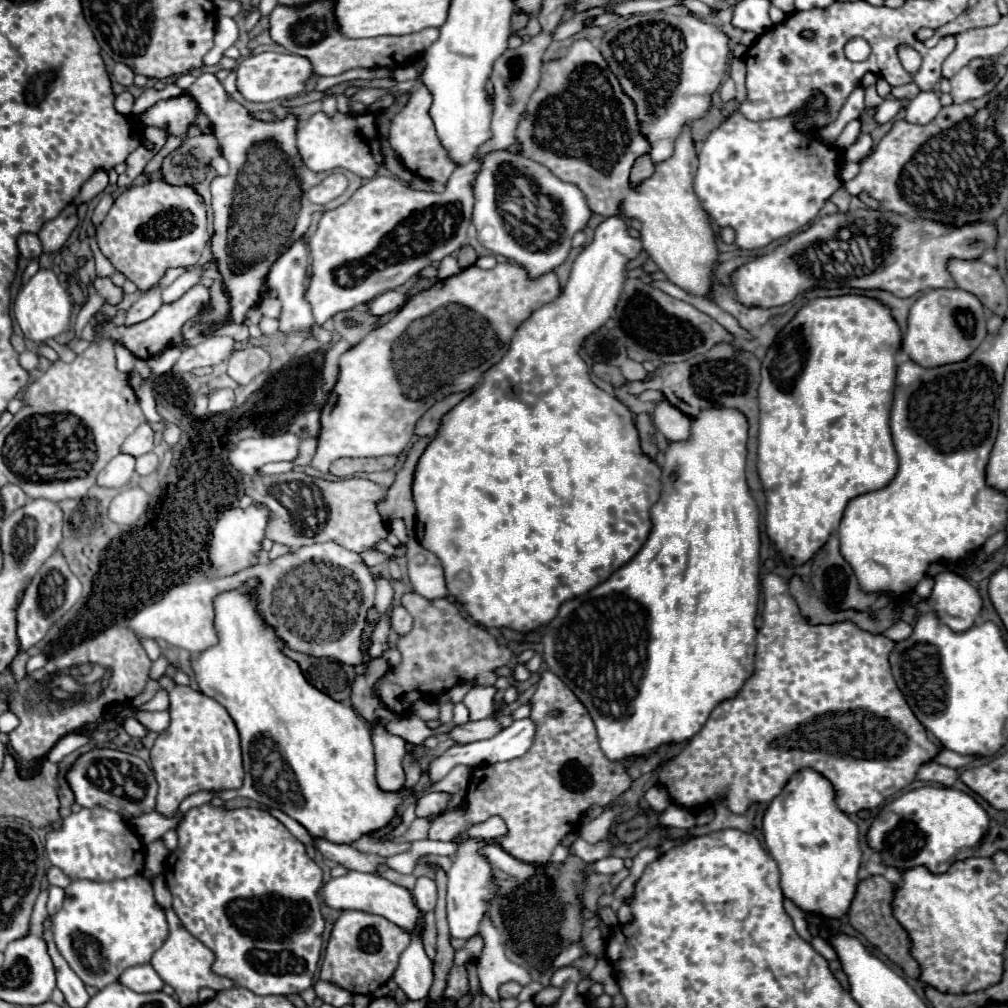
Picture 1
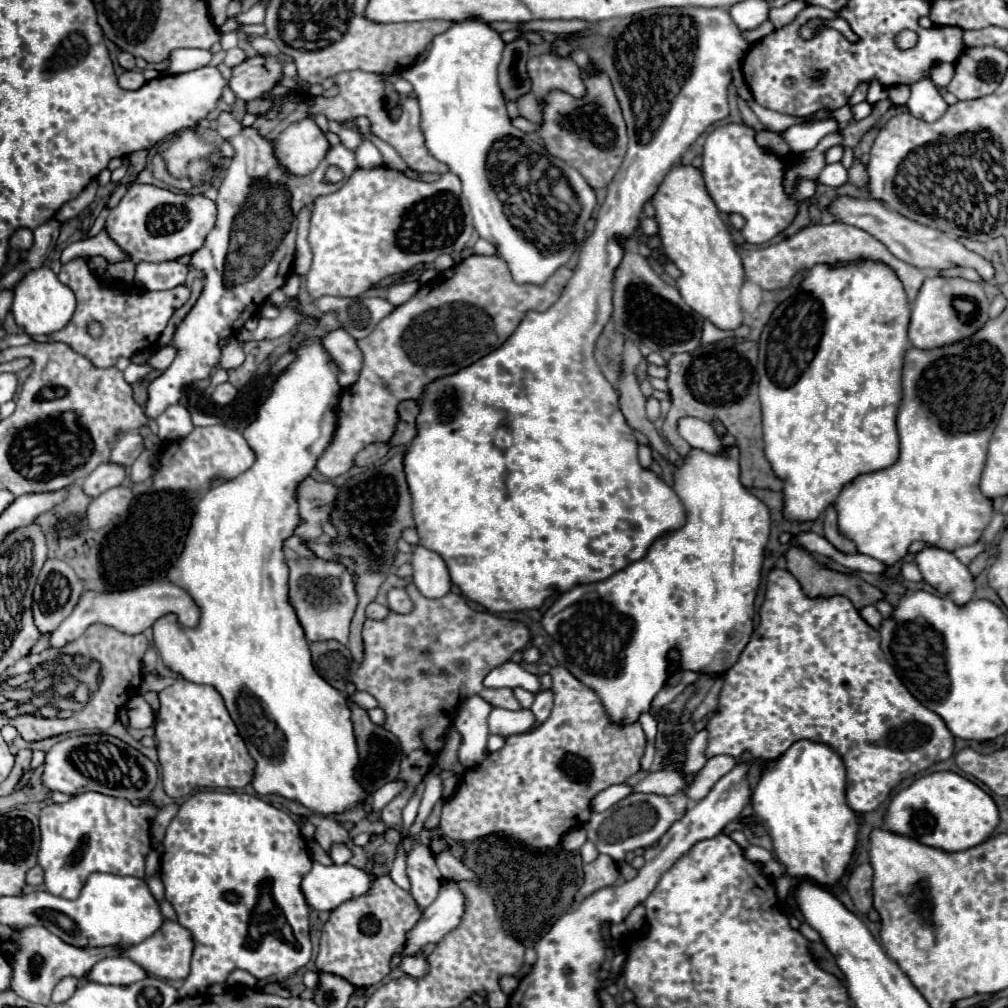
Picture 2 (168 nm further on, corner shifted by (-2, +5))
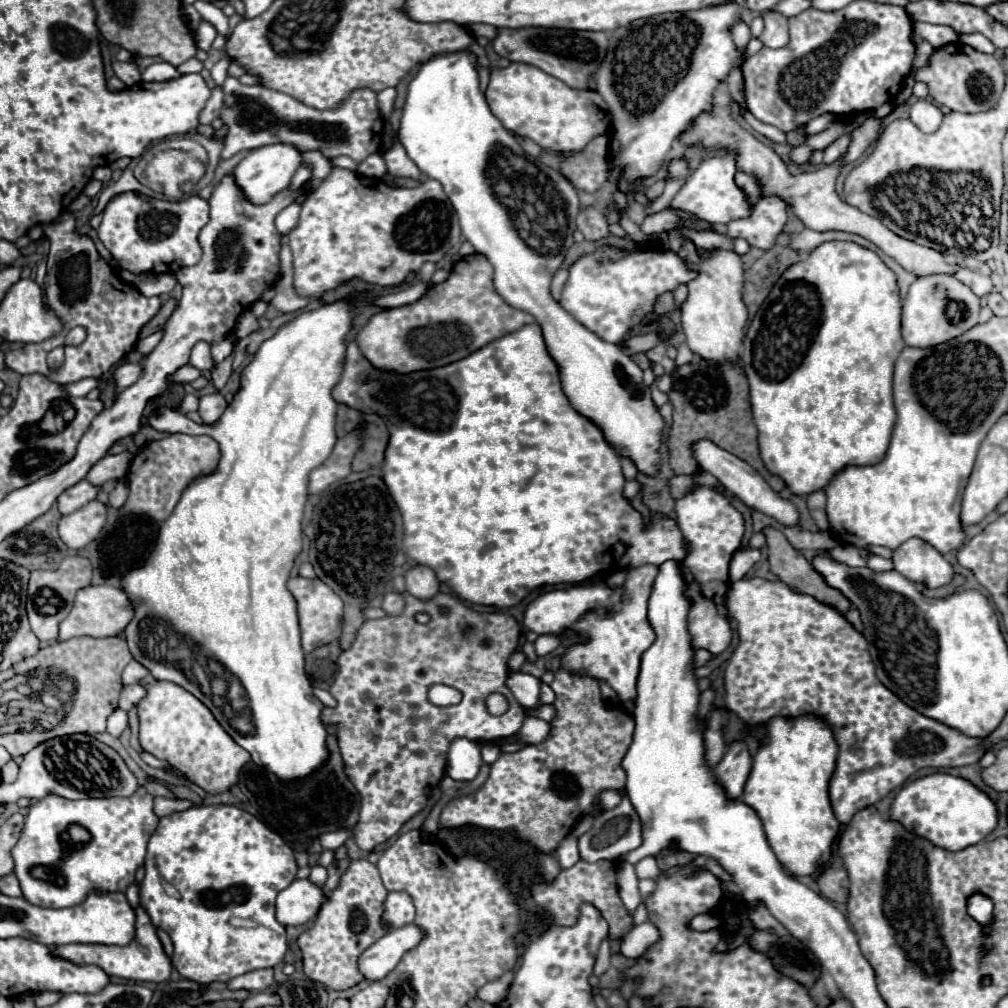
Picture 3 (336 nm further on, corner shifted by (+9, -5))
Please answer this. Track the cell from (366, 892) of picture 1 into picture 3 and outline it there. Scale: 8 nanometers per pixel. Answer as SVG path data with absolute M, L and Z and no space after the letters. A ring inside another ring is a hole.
M295 879L287 889L283 889L277 895L277 921L283 923L285 927L287 925L305 925L319 913L319 909L323 907L323 903L327 899L329 897L323 893L323 887L311 883L309 879Z

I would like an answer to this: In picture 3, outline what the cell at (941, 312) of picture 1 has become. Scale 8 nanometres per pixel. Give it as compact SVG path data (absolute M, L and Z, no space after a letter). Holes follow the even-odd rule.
M927 275L915 279L909 287L907 297L903 299L903 341L907 347L935 347L949 339L959 337L977 325L979 317L979 297L953 275Z

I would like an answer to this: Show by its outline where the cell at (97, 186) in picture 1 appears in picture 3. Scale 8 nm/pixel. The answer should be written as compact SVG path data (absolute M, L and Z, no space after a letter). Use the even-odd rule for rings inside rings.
M67 211L59 215L55 223L43 223L43 233L51 241L51 251L47 259L45 293L49 289L49 307L63 321L63 329L57 337L43 343L29 343L23 349L13 349L5 353L5 367L19 373L43 373L57 383L77 383L83 377L101 377L111 367L115 367L139 339L141 327L145 327L161 309L159 297L145 297L137 287L127 285L105 259L99 257L93 241L89 237L79 237L75 233L75 217ZM71 325L83 325L87 329L85 343L71 347L71 355L65 355L63 365L57 371L47 367L47 353L63 345L65 335Z

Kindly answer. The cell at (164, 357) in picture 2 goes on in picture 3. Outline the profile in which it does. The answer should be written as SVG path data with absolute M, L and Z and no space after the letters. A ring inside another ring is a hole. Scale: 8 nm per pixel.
M125 363L121 367L117 367L115 371L115 385L119 389L125 389L125 387L131 387L143 373L143 367L141 363Z

